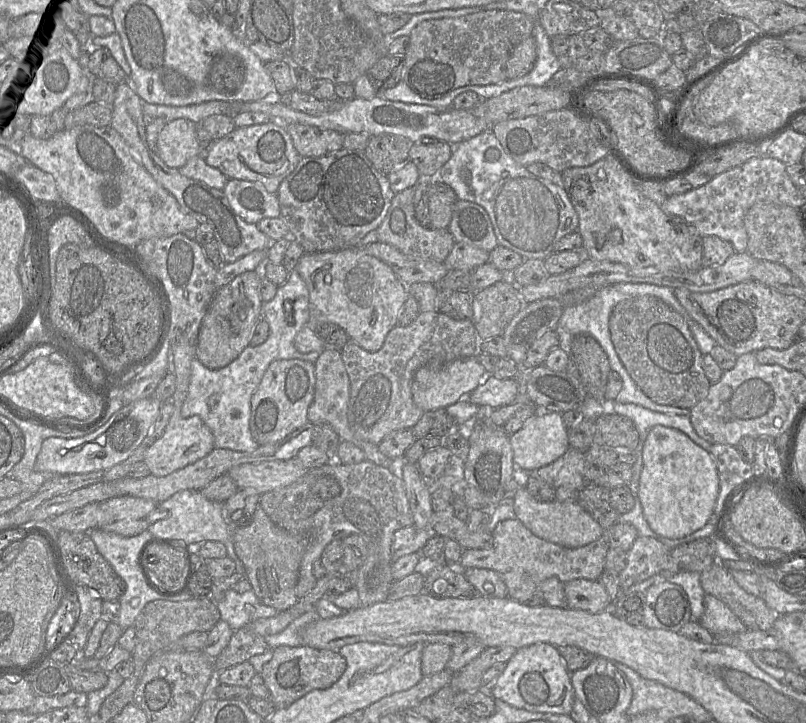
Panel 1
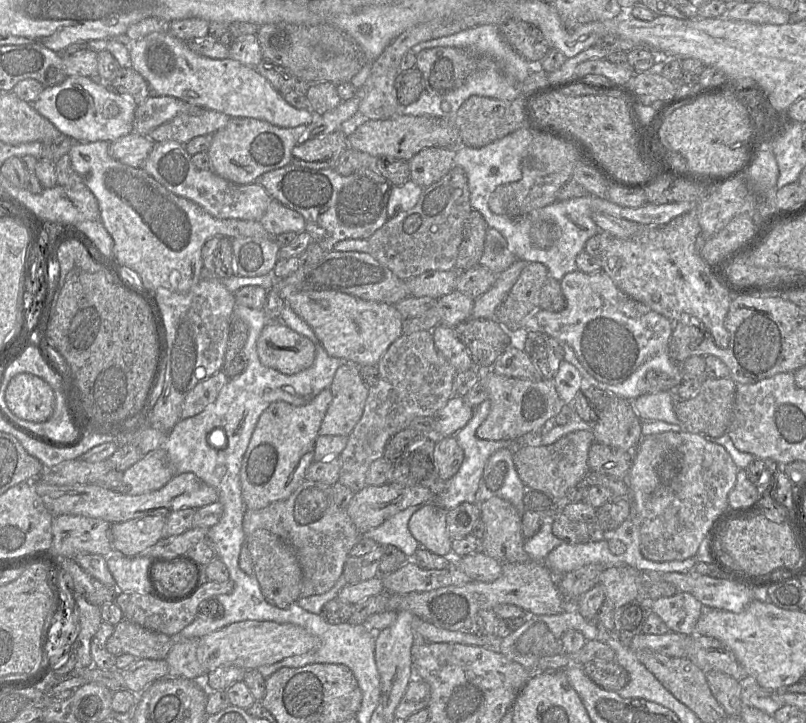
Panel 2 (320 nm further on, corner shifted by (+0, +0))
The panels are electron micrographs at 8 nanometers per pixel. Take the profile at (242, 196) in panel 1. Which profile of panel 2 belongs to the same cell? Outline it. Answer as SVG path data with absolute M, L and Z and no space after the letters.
M274 199L259 222L272 237L284 232L305 232L303 216Z

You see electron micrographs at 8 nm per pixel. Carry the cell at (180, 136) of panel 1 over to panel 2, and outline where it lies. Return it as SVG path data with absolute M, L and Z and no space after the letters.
M131 132L109 145L109 154L121 163L141 168L141 165L153 149L154 142L147 136Z

